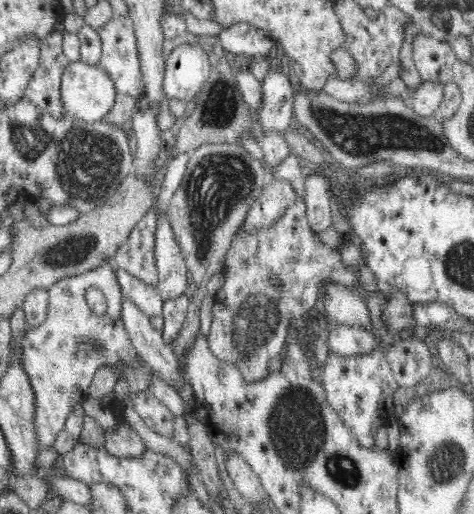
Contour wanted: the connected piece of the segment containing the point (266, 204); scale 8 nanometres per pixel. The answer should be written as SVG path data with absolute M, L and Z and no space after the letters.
M274 181L266 190L260 192L260 198L256 198L256 202L252 202L240 227L268 228L278 222L286 208L297 199L288 181Z

